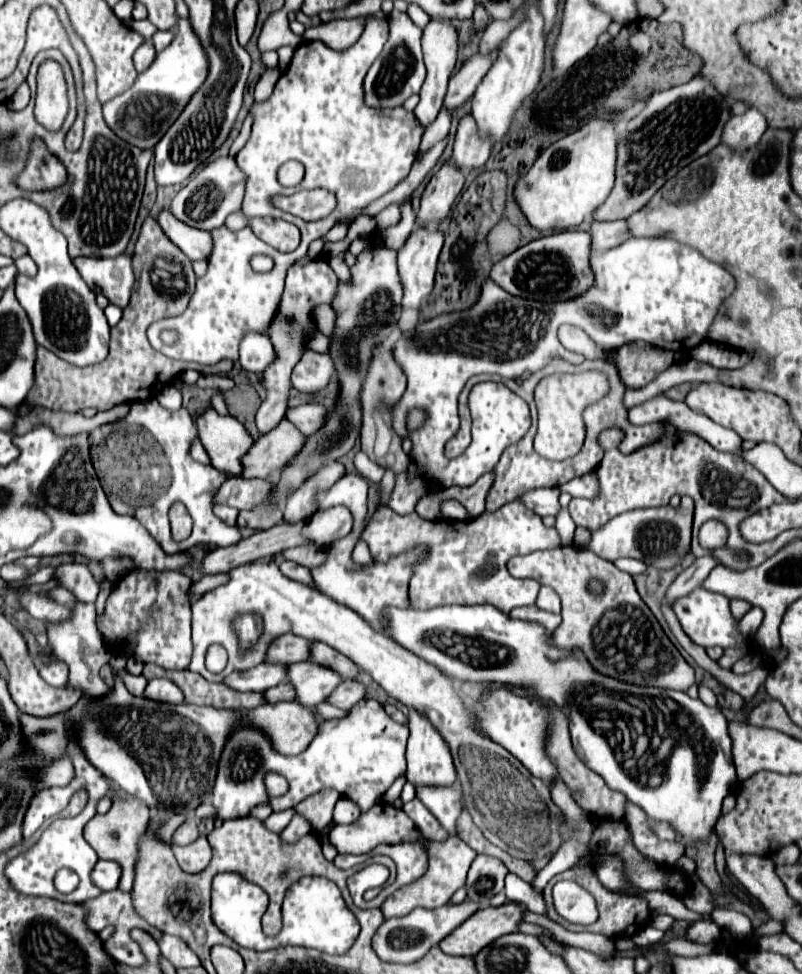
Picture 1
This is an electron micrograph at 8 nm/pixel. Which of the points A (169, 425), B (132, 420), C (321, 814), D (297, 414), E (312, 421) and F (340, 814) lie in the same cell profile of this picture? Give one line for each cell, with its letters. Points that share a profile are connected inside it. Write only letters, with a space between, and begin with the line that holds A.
A B
C
D E
F

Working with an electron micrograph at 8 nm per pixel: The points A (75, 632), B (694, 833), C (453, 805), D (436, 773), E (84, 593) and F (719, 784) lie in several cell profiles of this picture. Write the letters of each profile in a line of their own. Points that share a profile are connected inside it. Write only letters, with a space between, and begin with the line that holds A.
A
B F
C
D
E

